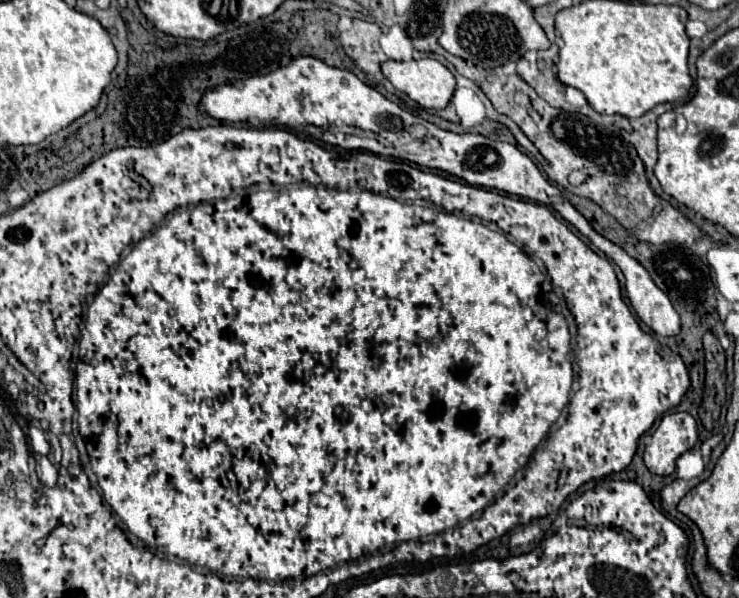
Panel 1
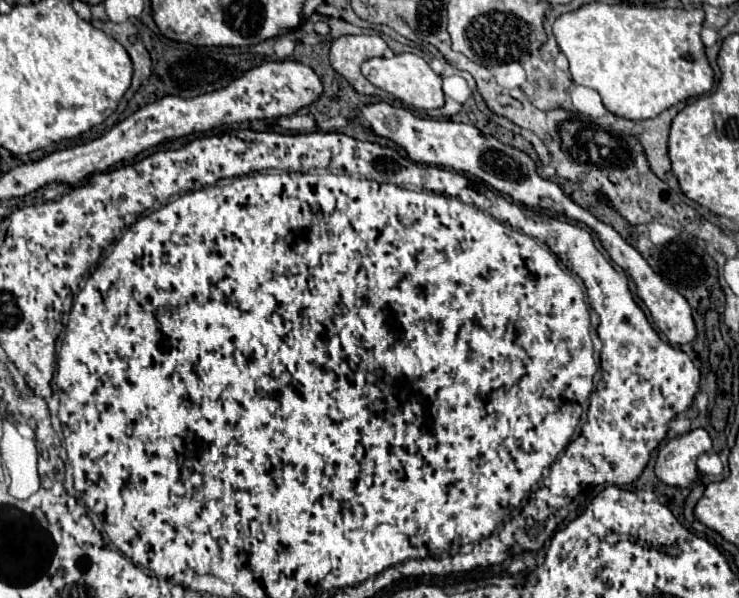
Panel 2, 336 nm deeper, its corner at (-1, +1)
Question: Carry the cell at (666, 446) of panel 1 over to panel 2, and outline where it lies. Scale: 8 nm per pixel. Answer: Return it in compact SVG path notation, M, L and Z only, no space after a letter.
M703 428L691 430L683 436L669 440L665 446L659 448L657 454L655 464L657 478L669 486L679 488L691 486L699 476L695 460L699 458L699 454L709 452L711 448L713 448L711 438Z

